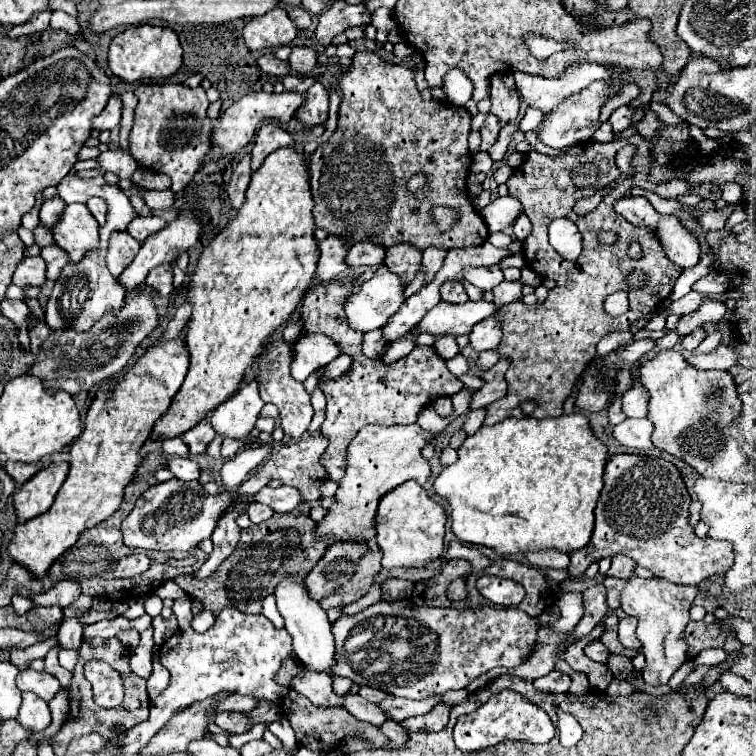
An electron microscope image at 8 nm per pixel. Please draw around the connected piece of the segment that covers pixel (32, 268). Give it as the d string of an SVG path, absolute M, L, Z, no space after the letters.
M40 255L24 257L18 263L18 267L16 267L14 275L12 275L12 283L18 285L18 287L24 287L24 285L40 287L46 281L44 269L46 269L46 263L44 263L44 259Z

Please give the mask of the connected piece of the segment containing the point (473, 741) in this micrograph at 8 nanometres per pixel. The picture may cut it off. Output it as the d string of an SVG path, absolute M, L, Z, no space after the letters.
M502 691L478 707L472 715L462 715L454 727L456 747L462 751L480 751L488 749L500 741L514 739L526 743L548 743L554 737L554 725L546 711L538 705L526 701L522 695L512 691Z

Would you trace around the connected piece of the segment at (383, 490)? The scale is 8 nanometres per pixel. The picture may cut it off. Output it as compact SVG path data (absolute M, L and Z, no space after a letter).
M394 425L394 427L364 427L354 441L348 445L346 453L346 475L338 481L336 503L328 509L326 517L316 525L318 539L326 539L328 545L338 541L354 541L368 543L376 537L374 531L374 515L380 499L396 489L400 483L410 479L424 485L430 479L430 465L422 457L420 449L424 443L434 439L436 435L422 431L420 425Z

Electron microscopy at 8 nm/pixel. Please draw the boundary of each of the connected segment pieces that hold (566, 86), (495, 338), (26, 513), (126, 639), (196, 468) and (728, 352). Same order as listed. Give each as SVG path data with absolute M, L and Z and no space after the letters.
M578 63L578 67L568 67L558 77L542 77L542 75L530 75L530 73L514 73L516 89L522 95L522 99L536 109L542 109L544 113L552 111L564 97L582 91L592 81L612 81L610 69L600 67L598 63Z
M498 315L480 321L472 331L470 331L470 347L474 351L488 351L488 349L496 349L500 339L502 339L502 331L498 327Z
M66 461L62 463L50 463L48 467L40 469L30 481L26 481L16 493L14 493L14 507L18 513L18 521L24 523L36 515L42 515L50 509L58 489L62 487L70 465Z
M120 631L120 635L116 635L130 651L132 649L136 649L138 647L138 643L140 643L140 635L136 633L136 631Z
M174 457L168 463L168 469L182 481L198 481L200 479L200 463L196 463L194 459L188 457Z
M718 345L718 349L714 353L708 353L708 355L688 355L686 353L686 361L696 367L696 369L702 369L702 371L708 371L708 369L730 369L732 365L738 363L738 357L734 353L734 349L730 345Z

